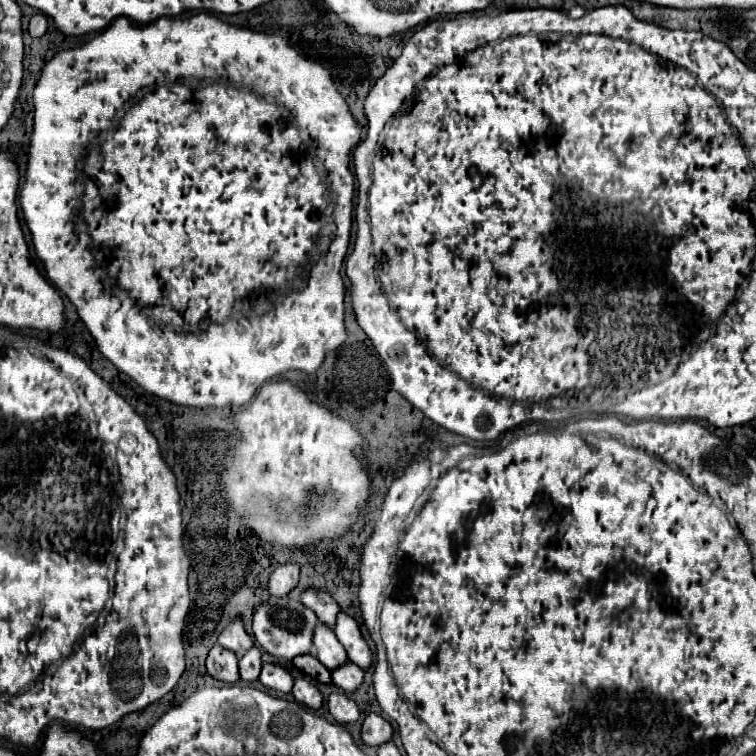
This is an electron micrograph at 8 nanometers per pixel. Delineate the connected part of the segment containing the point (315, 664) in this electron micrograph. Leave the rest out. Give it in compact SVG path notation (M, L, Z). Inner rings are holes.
M303 654L303 656L297 656L293 660L293 664L307 676L311 676L313 680L317 682L325 682L329 684L331 682L331 672L313 656L313 654Z

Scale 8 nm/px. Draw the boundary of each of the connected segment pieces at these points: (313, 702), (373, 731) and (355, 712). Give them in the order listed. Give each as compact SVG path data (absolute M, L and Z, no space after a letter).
M301 676L301 678L295 678L295 684L293 684L293 690L291 690L293 698L313 710L317 710L323 702L323 694L319 692L319 688L313 684L311 678L307 676Z
M369 714L361 728L361 738L369 746L379 746L379 744L391 740L391 734L393 734L391 724L379 714Z
M333 692L327 698L327 706L331 716L339 722L339 724L347 724L347 722L355 722L359 720L359 706L355 704L355 700L351 700L347 694L343 692Z

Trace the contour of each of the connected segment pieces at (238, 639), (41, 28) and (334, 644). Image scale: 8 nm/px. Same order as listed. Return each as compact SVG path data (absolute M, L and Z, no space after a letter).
M235 618L233 622L229 622L229 626L219 634L219 644L227 650L233 650L237 656L243 656L251 646L253 640L251 636L245 632L243 622L239 618Z
M35 14L29 20L29 34L31 36L43 36L47 30L47 16L45 14Z
M317 622L315 630L313 630L313 646L315 646L315 654L317 658L329 668L337 668L337 664L343 664L347 660L347 652L341 646L341 642L337 640L333 628L329 628L323 622Z

